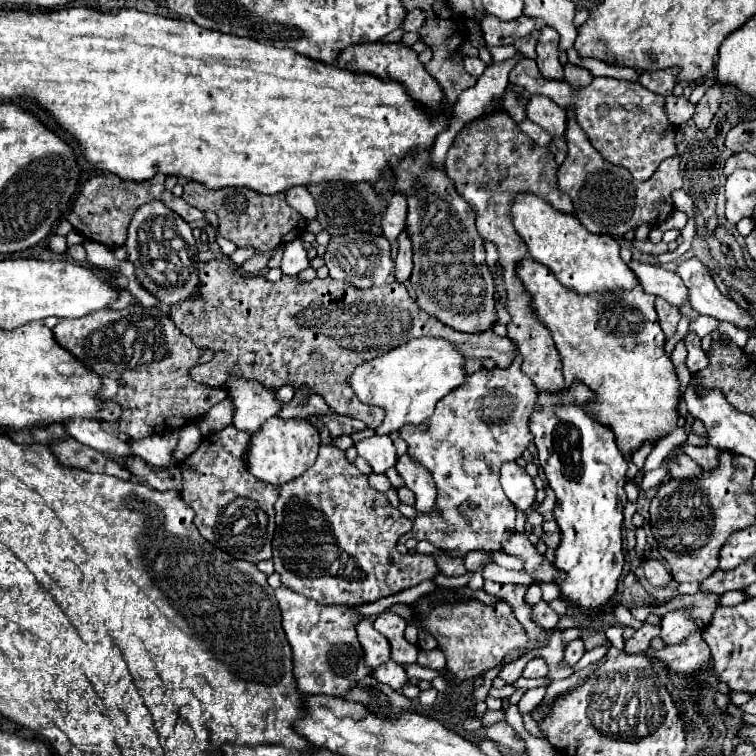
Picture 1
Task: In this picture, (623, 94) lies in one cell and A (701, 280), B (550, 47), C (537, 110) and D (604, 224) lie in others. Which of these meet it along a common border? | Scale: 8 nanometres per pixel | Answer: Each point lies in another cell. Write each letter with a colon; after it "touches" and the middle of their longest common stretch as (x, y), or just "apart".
A: apart
B: touches (543, 73)
C: touches (549, 99)
D: touches (612, 162)

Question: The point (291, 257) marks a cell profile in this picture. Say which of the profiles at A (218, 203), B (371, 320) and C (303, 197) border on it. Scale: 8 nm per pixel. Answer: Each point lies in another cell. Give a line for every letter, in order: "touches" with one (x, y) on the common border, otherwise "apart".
A: touches (291, 241)
B: touches (290, 275)
C: apart

